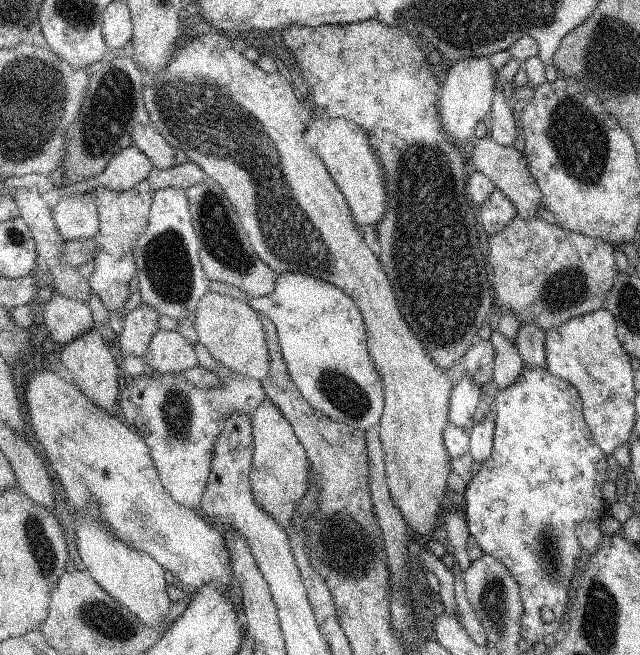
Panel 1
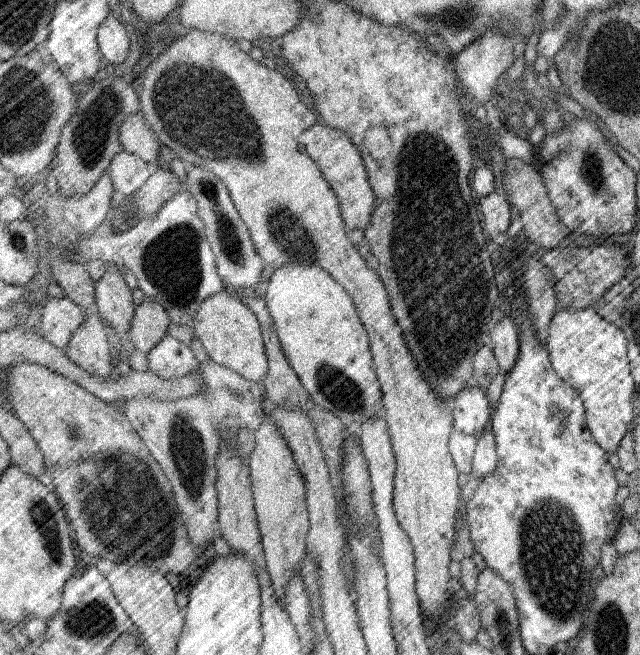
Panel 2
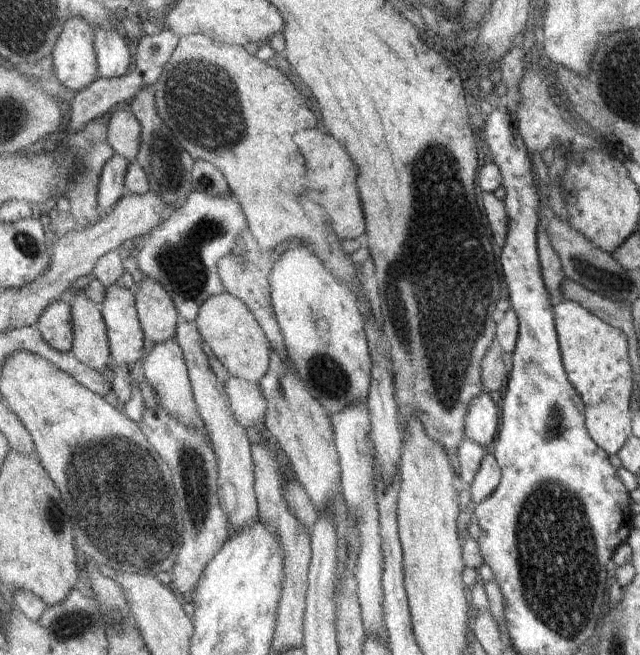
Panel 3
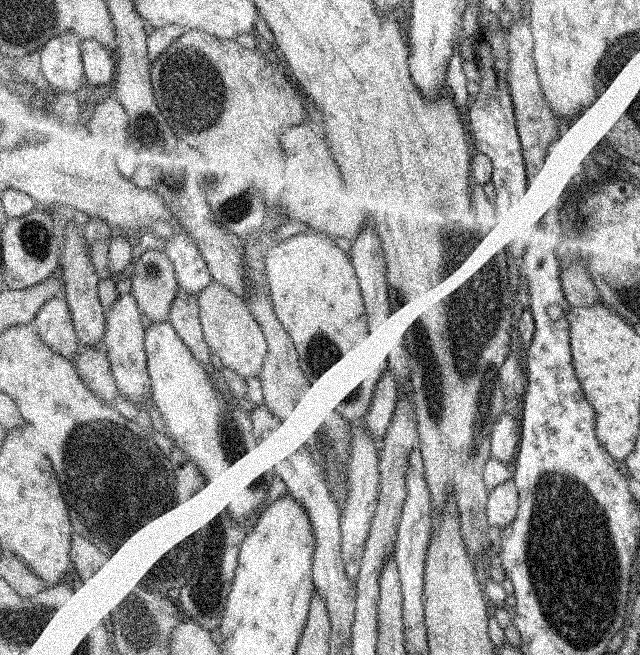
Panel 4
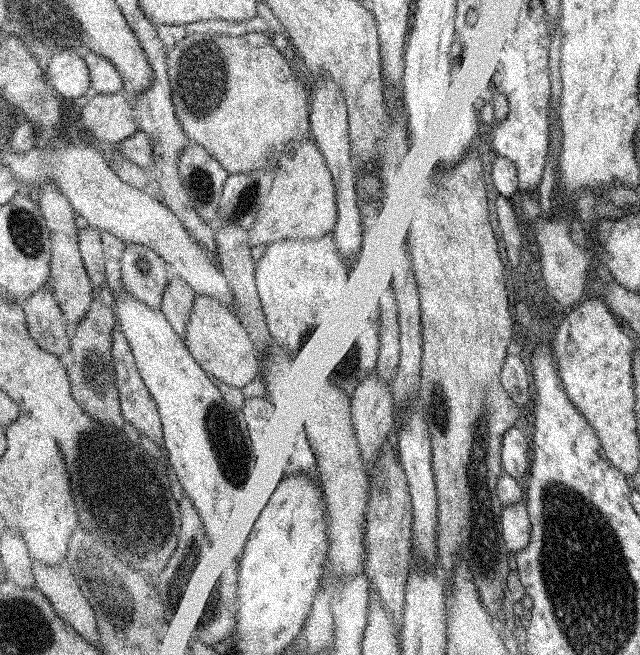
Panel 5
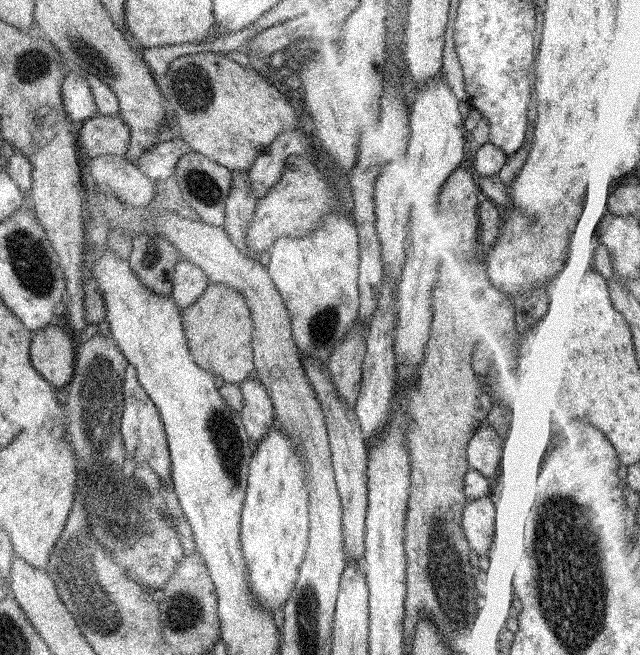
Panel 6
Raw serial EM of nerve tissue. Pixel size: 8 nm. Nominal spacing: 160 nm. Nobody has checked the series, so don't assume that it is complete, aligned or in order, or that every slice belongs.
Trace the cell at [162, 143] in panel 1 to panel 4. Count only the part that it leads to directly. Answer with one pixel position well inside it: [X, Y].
[110, 127]

